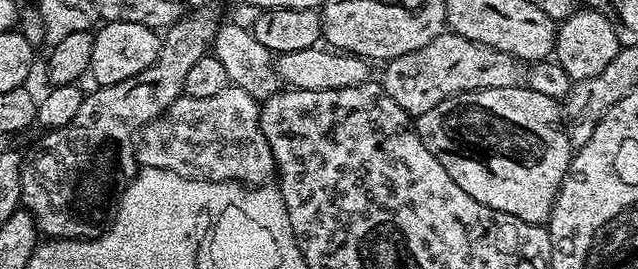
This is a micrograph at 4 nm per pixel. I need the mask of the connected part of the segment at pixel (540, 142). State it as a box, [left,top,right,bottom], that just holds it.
[415,84,571,225]

